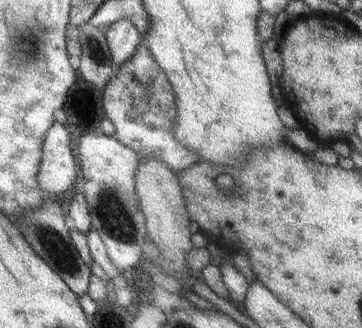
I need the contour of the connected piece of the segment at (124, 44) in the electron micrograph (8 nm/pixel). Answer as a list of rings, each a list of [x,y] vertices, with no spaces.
[[[119,19],[116,23],[109,25],[105,32],[105,40],[110,52],[111,63],[116,70],[137,50],[142,35],[129,21]]]

